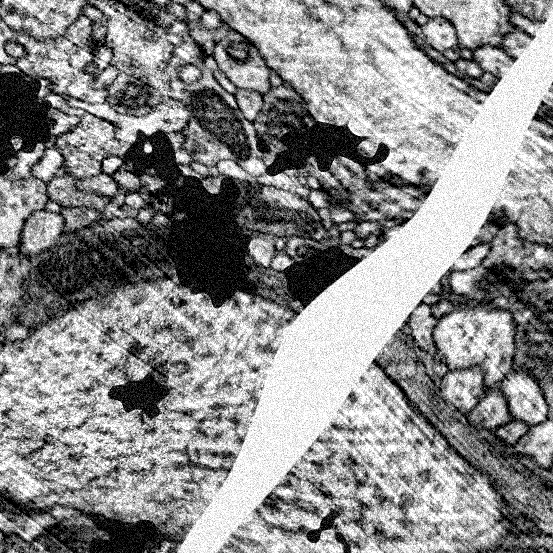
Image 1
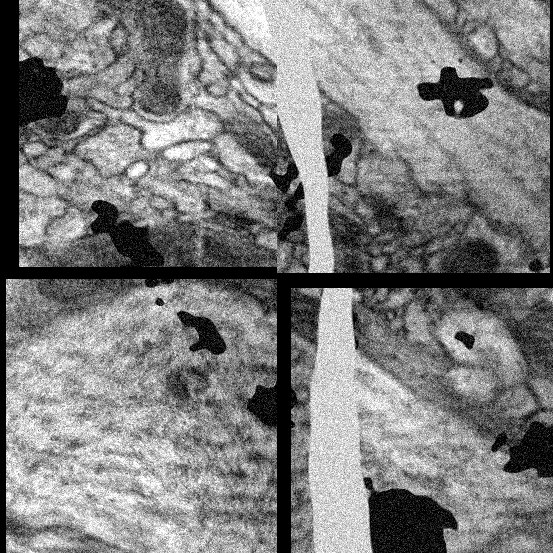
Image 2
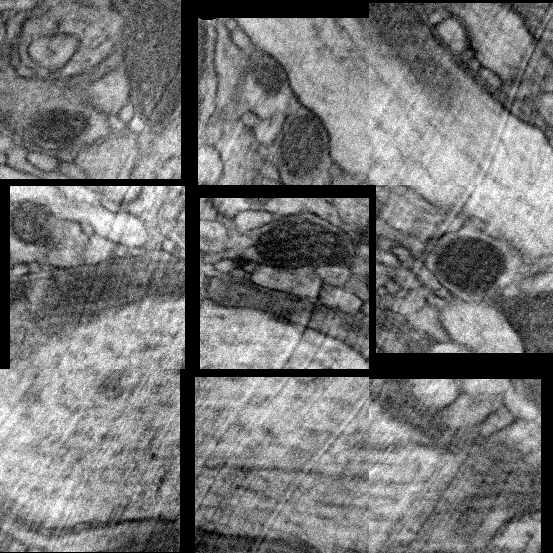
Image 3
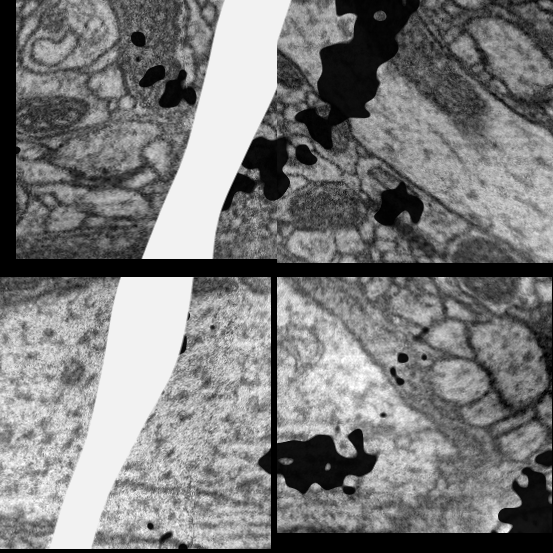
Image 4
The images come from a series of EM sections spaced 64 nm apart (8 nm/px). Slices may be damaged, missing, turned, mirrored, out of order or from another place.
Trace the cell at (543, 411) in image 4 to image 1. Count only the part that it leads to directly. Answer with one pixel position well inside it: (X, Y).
(526, 403)

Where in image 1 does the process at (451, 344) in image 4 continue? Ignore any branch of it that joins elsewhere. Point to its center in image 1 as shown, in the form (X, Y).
(422, 324)

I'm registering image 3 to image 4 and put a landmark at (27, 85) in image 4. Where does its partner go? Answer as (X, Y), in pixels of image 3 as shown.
(28, 94)

